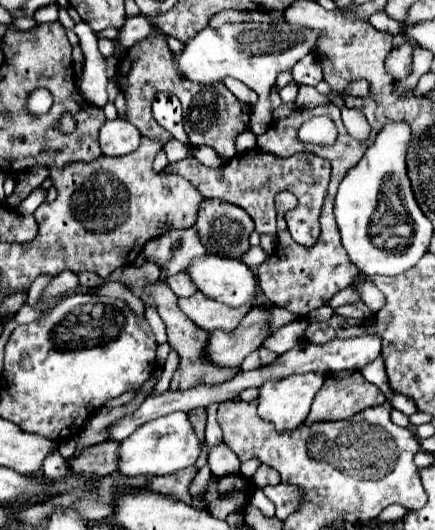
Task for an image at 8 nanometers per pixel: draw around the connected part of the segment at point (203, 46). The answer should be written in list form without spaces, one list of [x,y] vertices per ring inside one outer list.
[[[239,23],[239,25],[223,25],[219,27],[219,33],[211,27],[205,27],[199,35],[195,35],[189,43],[185,43],[185,49],[179,57],[173,57],[175,63],[179,65],[179,71],[193,83],[217,83],[221,81],[223,77],[235,77],[239,81],[243,81],[247,87],[251,87],[257,95],[259,95],[259,102],[253,106],[253,112],[250,113],[249,129],[255,133],[255,135],[261,135],[263,131],[267,131],[267,127],[271,125],[271,113],[273,113],[273,107],[269,105],[269,93],[271,93],[271,87],[275,85],[277,77],[283,73],[283,71],[291,71],[293,65],[303,59],[305,55],[311,55],[315,53],[317,49],[317,31],[313,29],[307,29],[307,27],[293,27],[289,23],[283,23],[283,25],[267,25],[267,23]]]

